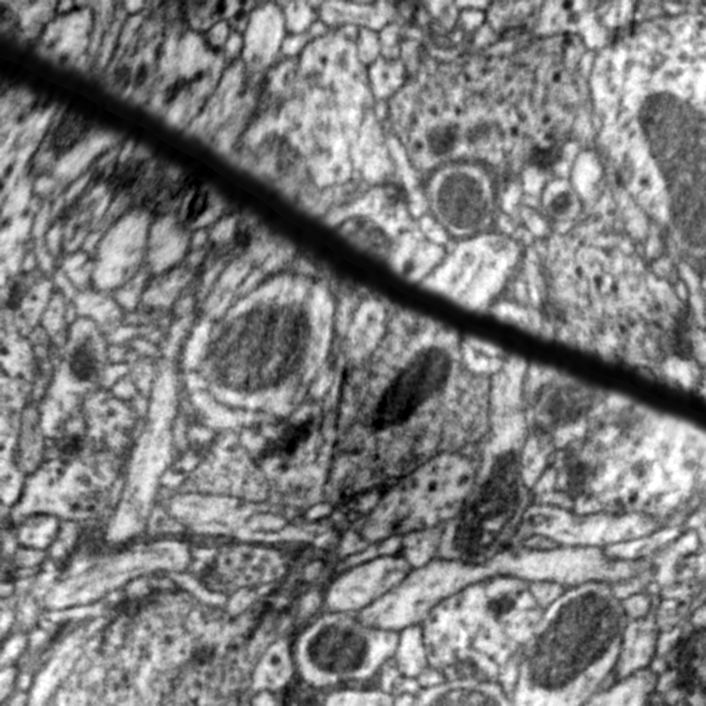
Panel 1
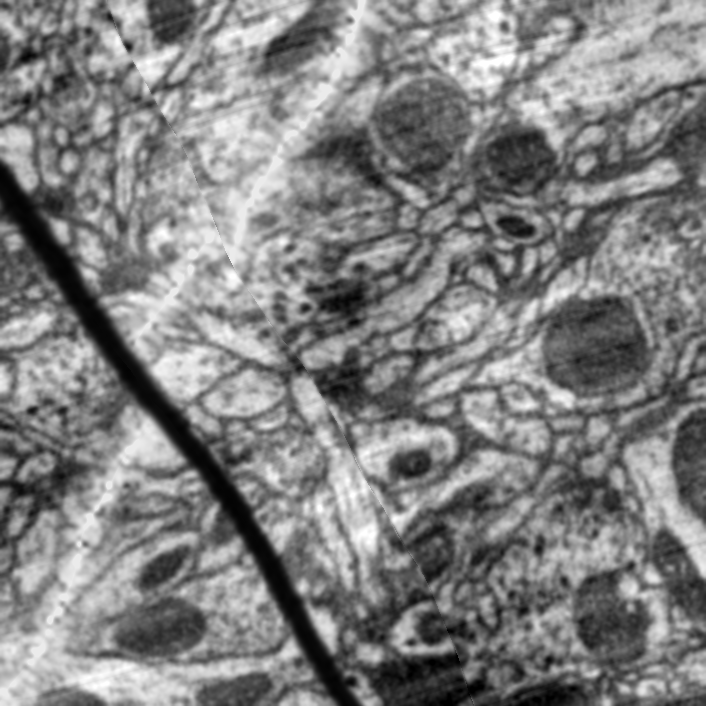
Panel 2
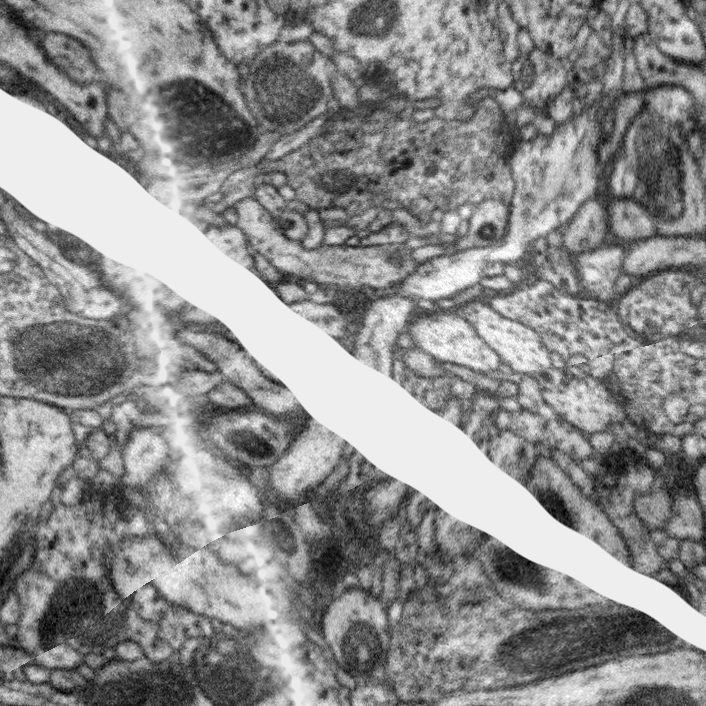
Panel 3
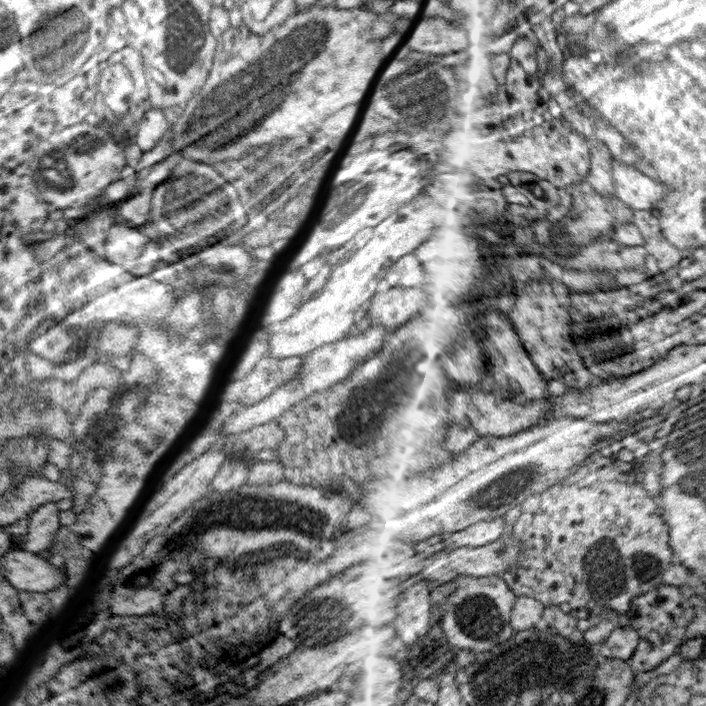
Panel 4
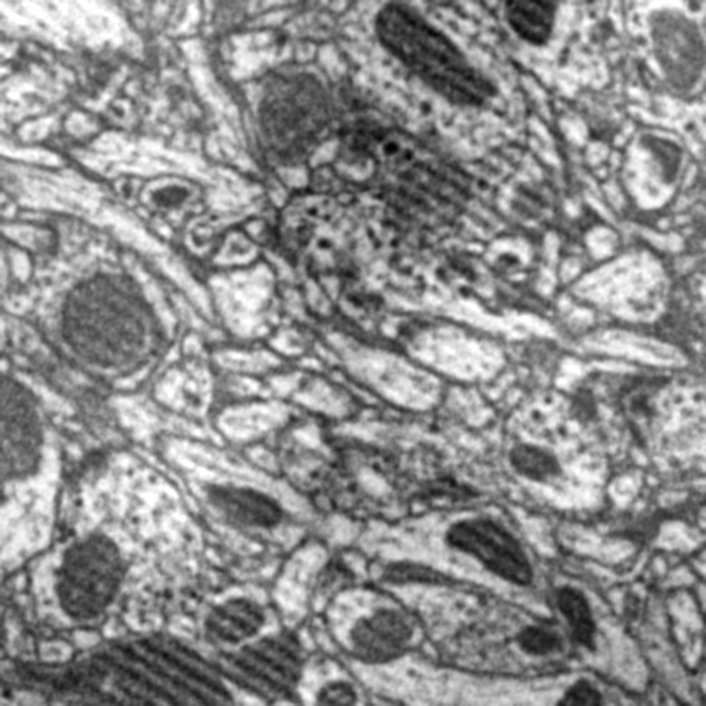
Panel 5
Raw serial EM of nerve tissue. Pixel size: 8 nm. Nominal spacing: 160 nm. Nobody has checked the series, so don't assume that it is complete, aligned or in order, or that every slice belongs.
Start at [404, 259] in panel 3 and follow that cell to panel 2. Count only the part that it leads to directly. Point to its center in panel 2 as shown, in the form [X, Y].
[396, 311]

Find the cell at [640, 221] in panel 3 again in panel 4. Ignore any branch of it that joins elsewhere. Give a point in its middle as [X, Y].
[122, 242]

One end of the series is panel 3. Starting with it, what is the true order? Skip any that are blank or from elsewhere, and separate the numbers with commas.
3, 2, 5, 4, 1

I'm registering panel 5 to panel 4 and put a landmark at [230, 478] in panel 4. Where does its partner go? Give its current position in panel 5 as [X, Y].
[463, 508]

